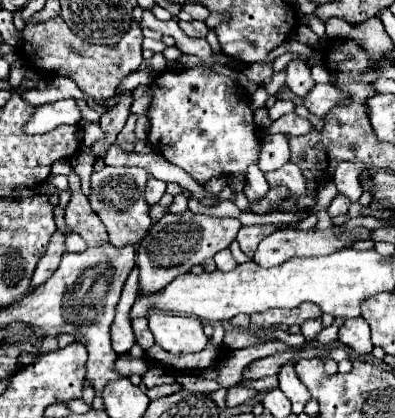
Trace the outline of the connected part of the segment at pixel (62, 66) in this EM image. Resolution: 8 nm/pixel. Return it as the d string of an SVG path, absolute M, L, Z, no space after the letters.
M56 16L46 22L32 22L28 20L24 30L18 32L22 40L22 56L30 58L30 64L48 74L48 76L64 76L76 82L76 86L90 96L94 102L104 104L116 94L118 84L124 76L138 70L142 64L142 30L138 22L132 22L130 30L122 36L122 40L114 46L94 46L82 42L78 36L74 36L68 28L68 24Z

